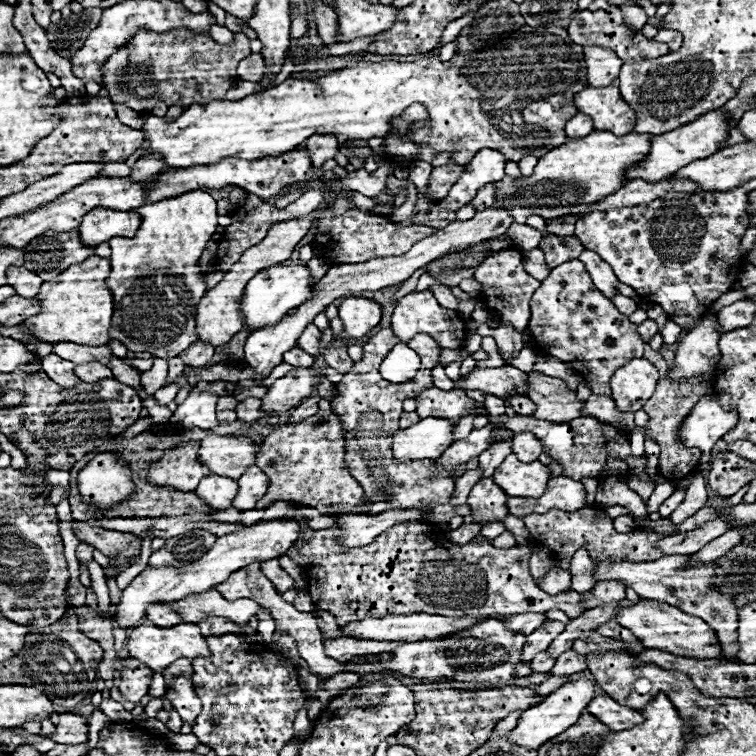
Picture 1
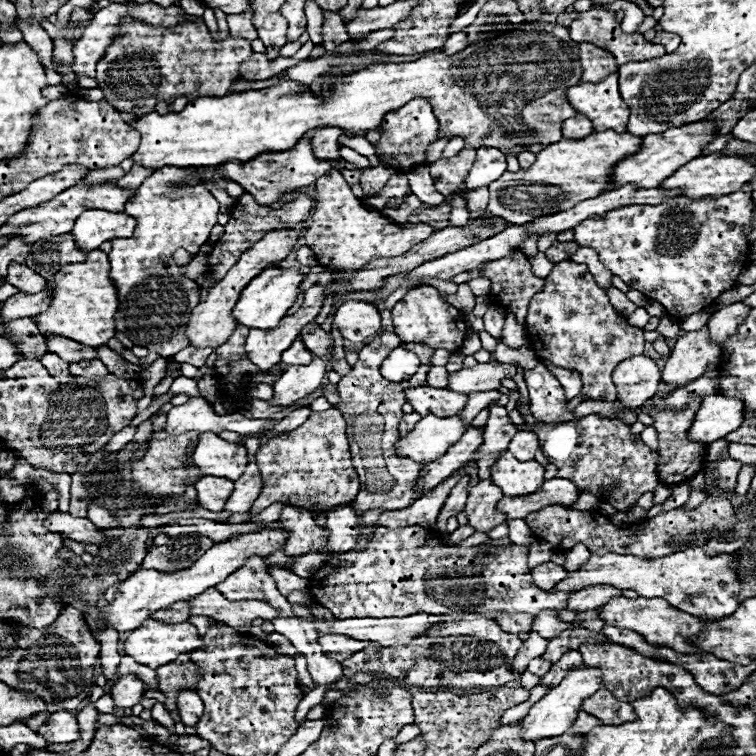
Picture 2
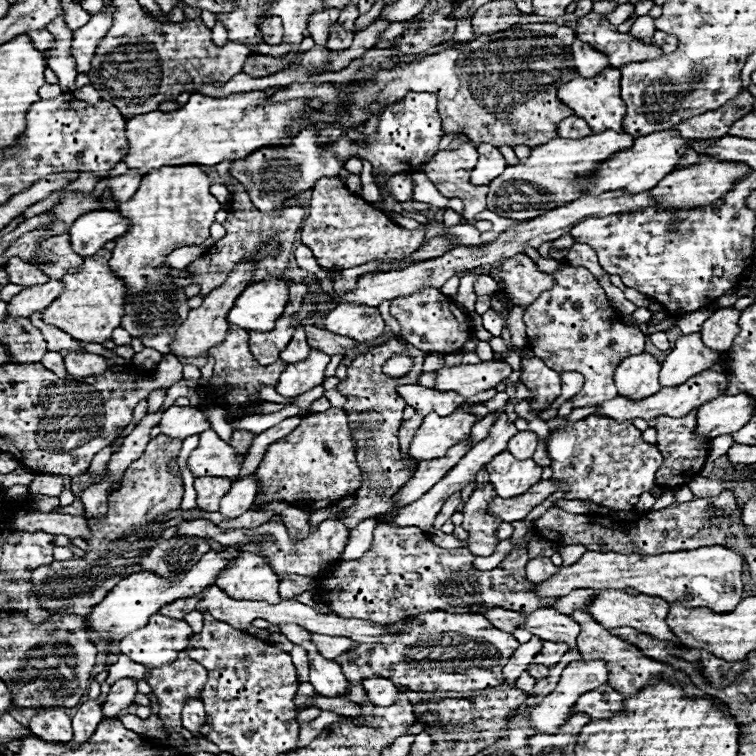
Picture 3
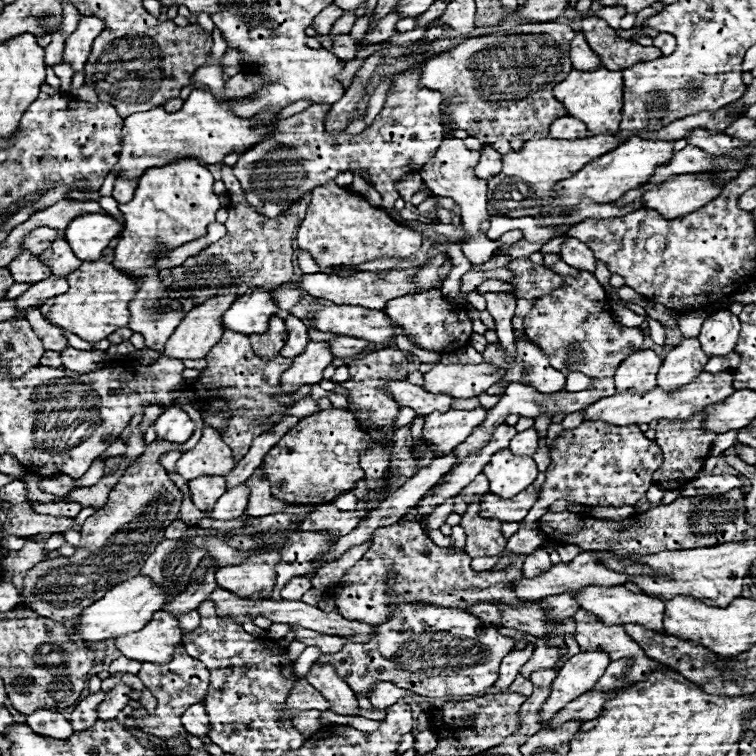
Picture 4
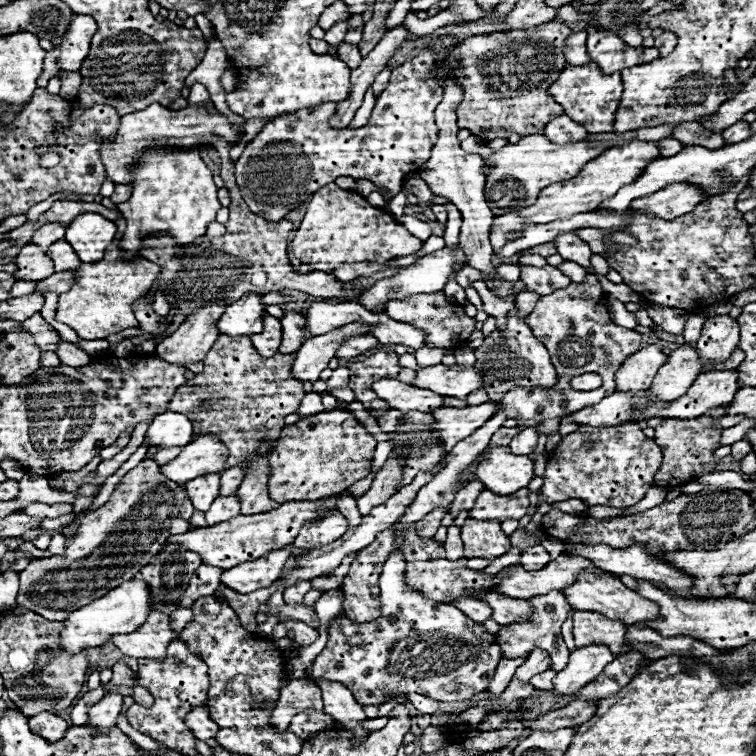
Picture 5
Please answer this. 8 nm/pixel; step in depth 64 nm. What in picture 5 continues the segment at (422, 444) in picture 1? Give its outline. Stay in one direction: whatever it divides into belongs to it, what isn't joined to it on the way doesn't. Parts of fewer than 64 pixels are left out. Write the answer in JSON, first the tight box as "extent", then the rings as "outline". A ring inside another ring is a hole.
{"extent":[432,402,498,452],"outline":[[[486,402],[478,406],[466,408],[438,408],[432,412],[434,416],[434,430],[440,444],[444,444],[446,452],[450,452],[460,440],[468,438],[474,430],[484,426],[484,422],[494,416],[498,404]]]}

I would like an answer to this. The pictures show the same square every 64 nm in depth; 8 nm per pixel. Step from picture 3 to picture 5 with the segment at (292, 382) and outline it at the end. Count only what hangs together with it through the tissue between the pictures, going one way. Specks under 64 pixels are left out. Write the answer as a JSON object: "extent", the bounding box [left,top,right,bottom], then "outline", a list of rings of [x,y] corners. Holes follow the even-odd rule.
{"extent":[290,324,370,382],"outline":[[[348,324],[346,328],[338,328],[338,332],[328,332],[326,336],[308,338],[298,350],[300,358],[296,354],[290,376],[300,382],[316,382],[320,378],[320,372],[328,368],[328,362],[334,358],[338,344],[342,344],[342,340],[362,336],[368,330],[370,326],[366,324]]]}

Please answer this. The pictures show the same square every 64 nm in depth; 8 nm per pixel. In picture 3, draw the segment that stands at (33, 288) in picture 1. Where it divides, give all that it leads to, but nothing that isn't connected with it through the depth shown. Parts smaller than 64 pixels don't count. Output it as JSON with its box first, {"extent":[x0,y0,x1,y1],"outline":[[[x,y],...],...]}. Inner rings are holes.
{"extent":[6,260,50,288],"outline":[[[8,260],[6,272],[12,284],[24,286],[24,288],[36,288],[40,284],[46,284],[46,280],[50,280],[46,274],[36,270],[36,266],[22,260]]]}

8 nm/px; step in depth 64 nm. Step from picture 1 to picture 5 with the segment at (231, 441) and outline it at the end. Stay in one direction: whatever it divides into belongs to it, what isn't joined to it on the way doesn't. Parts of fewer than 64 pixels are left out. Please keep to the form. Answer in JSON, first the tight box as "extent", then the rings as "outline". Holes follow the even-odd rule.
{"extent":[160,434,228,482],"outline":[[[204,434],[186,444],[180,456],[166,466],[160,466],[162,474],[174,482],[188,482],[206,474],[220,474],[226,470],[228,448],[214,434]]]}

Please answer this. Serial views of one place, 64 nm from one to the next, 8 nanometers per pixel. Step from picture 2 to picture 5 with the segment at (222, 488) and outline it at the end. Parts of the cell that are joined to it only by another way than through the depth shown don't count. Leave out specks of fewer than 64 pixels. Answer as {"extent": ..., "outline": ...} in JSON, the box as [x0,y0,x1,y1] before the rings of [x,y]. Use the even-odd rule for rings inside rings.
{"extent":[186,474,220,512],"outline":[[[220,474],[198,476],[198,480],[186,482],[186,492],[196,510],[208,512],[210,504],[218,498],[220,492]]]}

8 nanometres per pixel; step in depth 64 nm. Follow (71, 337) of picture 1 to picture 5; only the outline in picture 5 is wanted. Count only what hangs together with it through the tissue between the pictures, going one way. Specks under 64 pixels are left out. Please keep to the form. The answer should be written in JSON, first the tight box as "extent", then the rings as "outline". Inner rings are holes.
{"extent":[56,246,160,340],"outline":[[[116,246],[106,248],[104,260],[98,264],[82,264],[74,274],[74,284],[68,292],[58,296],[56,320],[68,324],[82,340],[102,340],[114,332],[136,328],[136,318],[132,304],[154,284],[160,274],[160,266],[144,258],[134,258],[132,262],[120,260],[120,250]]]}

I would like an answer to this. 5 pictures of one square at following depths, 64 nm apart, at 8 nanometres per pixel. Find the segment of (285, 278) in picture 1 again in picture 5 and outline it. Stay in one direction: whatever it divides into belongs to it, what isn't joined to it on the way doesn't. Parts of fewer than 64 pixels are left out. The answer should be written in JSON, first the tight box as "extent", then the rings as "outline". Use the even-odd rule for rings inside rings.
{"extent":[218,292,266,336],"outline":[[[248,292],[234,304],[226,308],[218,320],[220,334],[228,336],[250,336],[262,332],[262,318],[266,314],[266,304],[262,302],[264,294]]]}

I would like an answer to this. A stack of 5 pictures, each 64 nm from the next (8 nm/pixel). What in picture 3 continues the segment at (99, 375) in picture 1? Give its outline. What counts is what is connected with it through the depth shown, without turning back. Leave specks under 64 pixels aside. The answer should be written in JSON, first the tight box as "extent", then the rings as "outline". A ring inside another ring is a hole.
{"extent":[64,354,106,376],"outline":[[[70,354],[64,364],[72,376],[98,376],[106,372],[106,360],[96,354]]]}

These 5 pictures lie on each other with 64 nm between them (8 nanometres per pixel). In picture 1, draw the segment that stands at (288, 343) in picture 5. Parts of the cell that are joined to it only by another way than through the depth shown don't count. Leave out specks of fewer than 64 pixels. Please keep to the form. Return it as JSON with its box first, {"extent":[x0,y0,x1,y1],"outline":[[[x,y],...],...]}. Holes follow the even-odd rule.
{"extent":[284,348,314,368],"outline":[[[292,348],[290,352],[284,354],[284,362],[292,364],[296,368],[310,368],[310,366],[314,366],[314,356],[302,352],[300,348]]]}

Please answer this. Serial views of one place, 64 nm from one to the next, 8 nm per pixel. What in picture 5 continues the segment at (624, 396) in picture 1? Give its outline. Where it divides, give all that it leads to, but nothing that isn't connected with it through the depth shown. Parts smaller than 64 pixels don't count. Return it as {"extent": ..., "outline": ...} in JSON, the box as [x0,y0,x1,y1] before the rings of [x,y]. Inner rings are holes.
{"extent":[616,346,666,392],"outline":[[[646,346],[628,356],[616,372],[616,390],[636,392],[648,390],[658,368],[666,362],[666,356],[656,346]]]}

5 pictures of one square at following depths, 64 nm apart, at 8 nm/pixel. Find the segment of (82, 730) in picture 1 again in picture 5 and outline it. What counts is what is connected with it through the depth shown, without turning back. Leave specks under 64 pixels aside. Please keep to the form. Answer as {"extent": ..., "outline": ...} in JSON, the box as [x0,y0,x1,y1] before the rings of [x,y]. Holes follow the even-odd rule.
{"extent":[28,712,70,742],"outline":[[[40,712],[36,716],[30,716],[28,718],[28,724],[30,724],[30,730],[50,742],[54,740],[62,740],[62,736],[66,734],[66,730],[70,728],[68,722],[58,716],[58,714],[52,714],[52,712]]]}

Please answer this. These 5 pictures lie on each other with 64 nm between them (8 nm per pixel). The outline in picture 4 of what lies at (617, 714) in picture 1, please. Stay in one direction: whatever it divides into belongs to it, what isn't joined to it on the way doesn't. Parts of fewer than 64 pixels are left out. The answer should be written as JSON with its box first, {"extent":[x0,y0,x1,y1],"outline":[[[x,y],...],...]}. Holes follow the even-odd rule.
{"extent":[548,690,616,728],"outline":[[[590,690],[590,692],[582,694],[582,696],[578,696],[574,702],[570,702],[562,712],[558,712],[556,718],[550,722],[548,728],[558,728],[564,722],[574,720],[574,718],[576,720],[582,720],[582,722],[594,720],[594,718],[598,718],[602,714],[602,708],[606,706],[606,702],[612,700],[614,696],[616,696],[614,690],[610,690],[610,692]]]}

